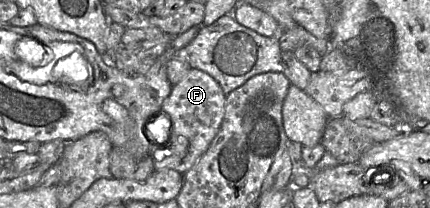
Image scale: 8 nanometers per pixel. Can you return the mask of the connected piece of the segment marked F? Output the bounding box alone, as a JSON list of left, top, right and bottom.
[150,69,226,174]

